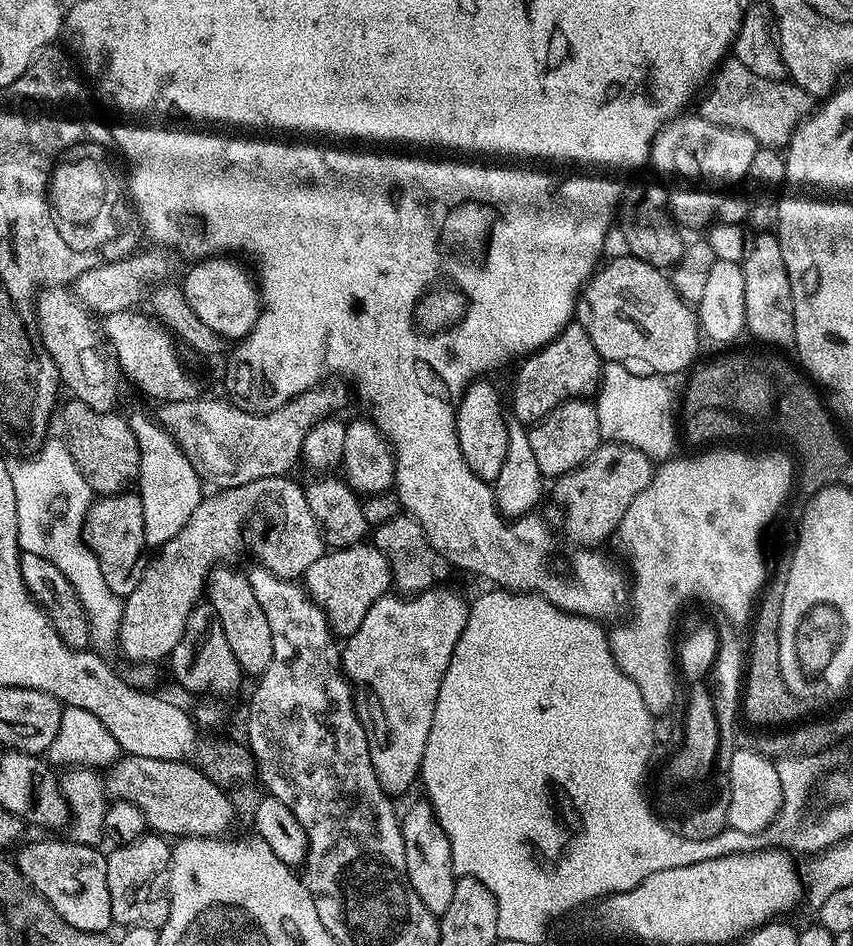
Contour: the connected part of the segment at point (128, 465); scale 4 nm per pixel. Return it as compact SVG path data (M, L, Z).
M75 398L69 399L64 408L64 433L70 454L82 470L82 478L92 487L93 493L100 496L114 496L129 487L128 484L140 474L140 451L134 438L134 430L122 415L116 416L115 411L99 412L90 410L86 402Z

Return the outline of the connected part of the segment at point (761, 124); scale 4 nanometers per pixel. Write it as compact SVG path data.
M735 58L725 59L712 73L707 92L708 96L699 97L698 115L723 128L733 128L750 134L761 148L783 149L790 142L796 127L814 111L814 98L806 94L806 90L787 79L758 78L758 74L750 70L750 66Z

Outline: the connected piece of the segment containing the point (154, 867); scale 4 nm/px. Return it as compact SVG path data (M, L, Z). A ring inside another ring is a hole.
M145 834L134 842L113 849L113 852L107 853L106 862L113 925L121 929L134 926L150 926L157 930L163 928L166 918L170 918L173 845L159 834Z

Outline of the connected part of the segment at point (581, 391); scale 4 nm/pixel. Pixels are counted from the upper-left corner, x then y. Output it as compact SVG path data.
M573 322L565 326L545 348L523 357L518 367L510 412L521 424L531 426L566 400L591 397L600 386L602 361L598 350L594 350L594 342L590 342L590 334L586 334L579 322Z

